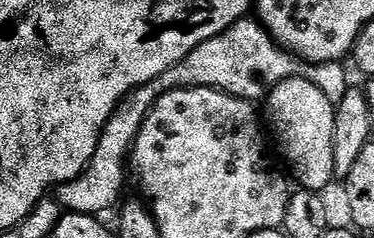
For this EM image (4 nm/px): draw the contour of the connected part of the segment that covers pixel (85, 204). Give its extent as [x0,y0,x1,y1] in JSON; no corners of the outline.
[56,17,303,217]

